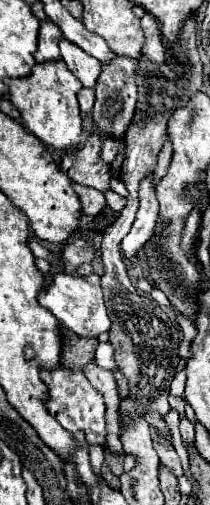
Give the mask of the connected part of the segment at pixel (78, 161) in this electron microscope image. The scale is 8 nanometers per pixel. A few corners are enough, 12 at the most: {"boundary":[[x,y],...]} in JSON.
{"boundary":[[91,134],[65,154],[61,170],[73,182],[105,192],[111,170]]}

